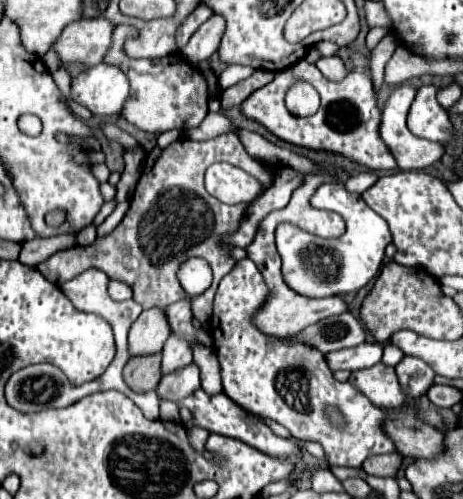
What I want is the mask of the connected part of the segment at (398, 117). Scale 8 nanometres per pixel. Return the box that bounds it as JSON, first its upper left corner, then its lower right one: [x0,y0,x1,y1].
[380,84,444,170]

